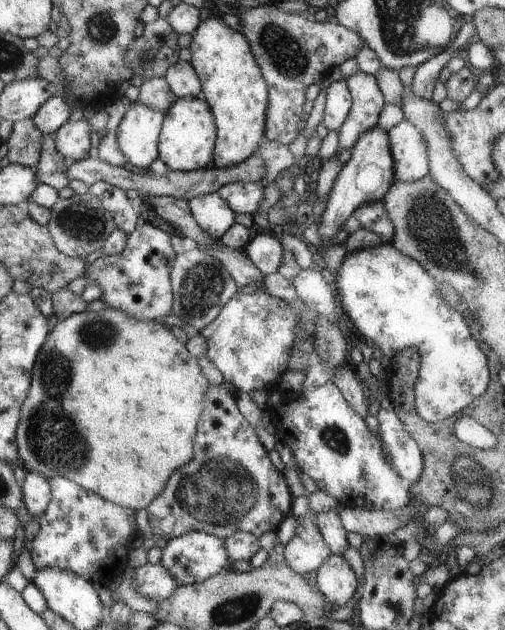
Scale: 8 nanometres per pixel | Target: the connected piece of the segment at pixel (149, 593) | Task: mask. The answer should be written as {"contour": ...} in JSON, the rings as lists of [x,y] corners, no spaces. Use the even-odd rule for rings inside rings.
{"contour":[[[150,562],[134,570],[132,585],[140,595],[158,602],[168,599],[176,587],[179,587],[164,565],[161,563],[152,565]]]}

